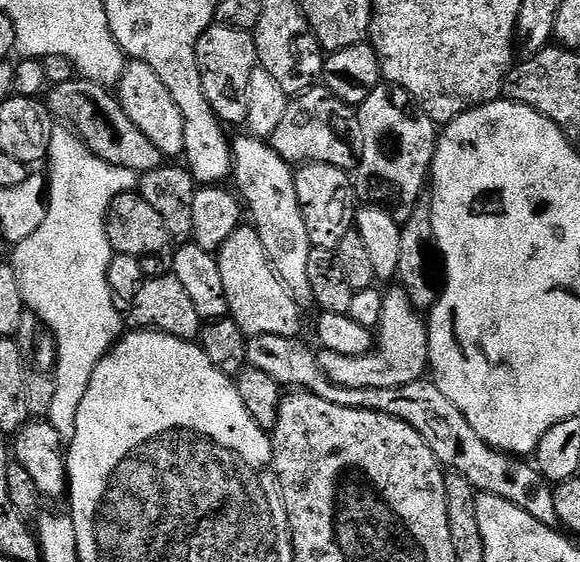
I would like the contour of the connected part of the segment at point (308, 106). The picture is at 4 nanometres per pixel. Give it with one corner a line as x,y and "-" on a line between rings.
315,86
293,97
287,106
287,113
274,135
268,140
271,148
291,166
301,166
307,162
336,166
346,173
353,173
360,160
356,155
356,144
342,136
342,128
352,124
352,112
325,87

